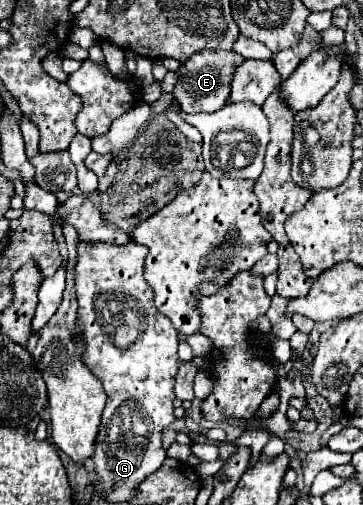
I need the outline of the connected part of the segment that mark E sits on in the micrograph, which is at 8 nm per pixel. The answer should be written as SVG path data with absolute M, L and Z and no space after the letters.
M202 50L194 54L186 64L180 66L180 82L174 88L174 98L180 102L182 110L186 114L196 114L196 112L216 112L222 108L228 100L230 94L230 78L234 74L234 68L244 62L240 54L234 50Z

